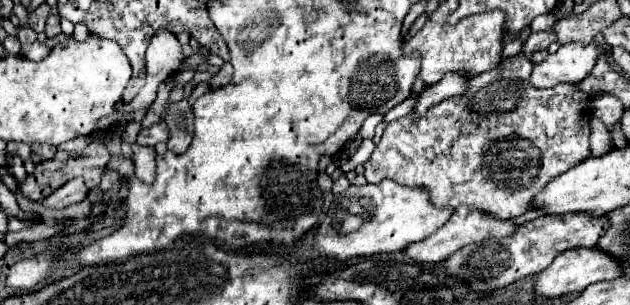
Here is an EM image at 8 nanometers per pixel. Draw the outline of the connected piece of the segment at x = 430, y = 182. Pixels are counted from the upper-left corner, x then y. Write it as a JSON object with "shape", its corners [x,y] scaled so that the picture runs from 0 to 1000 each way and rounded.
{"shape":[[[894,269],[878,289],[833,289],[814,367],[770,374],[767,387],[741,348],[741,321],[719,315],[687,348],[668,393],[646,374],[637,393],[614,407],[605,466],[595,479],[589,518],[579,531],[579,584],[589,603],[627,590],[637,610],[675,616],[690,682],[744,675],[773,695],[783,715],[817,715],[840,689],[843,656],[862,610],[916,531],[938,511],[935,492],[935,393],[938,321],[913,275]]]}

